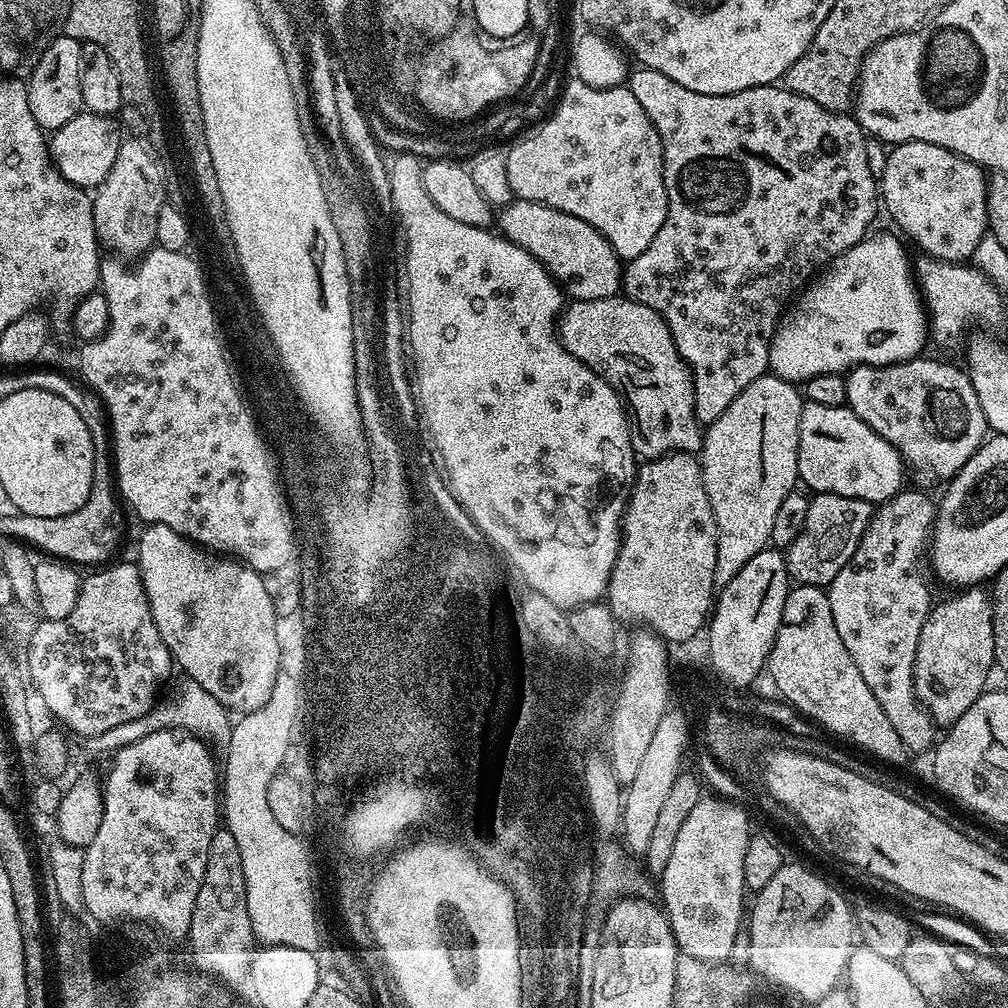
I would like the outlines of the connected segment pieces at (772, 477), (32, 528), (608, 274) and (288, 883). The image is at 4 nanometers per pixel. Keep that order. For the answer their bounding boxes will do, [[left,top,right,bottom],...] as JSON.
[[702,376,805,586],[20,452,120,566],[499,199,624,300],[222,740,320,953]]

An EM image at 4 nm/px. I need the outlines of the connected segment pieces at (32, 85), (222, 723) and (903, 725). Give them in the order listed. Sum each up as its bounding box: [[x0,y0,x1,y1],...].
[[26,36,84,134],[82,678,233,755],[826,490,938,754]]

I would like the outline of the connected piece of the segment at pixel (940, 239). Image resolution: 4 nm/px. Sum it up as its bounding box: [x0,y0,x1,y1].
[878,142,988,261]

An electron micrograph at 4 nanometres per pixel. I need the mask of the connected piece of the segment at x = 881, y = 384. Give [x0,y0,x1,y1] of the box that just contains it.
[846,358,990,489]

